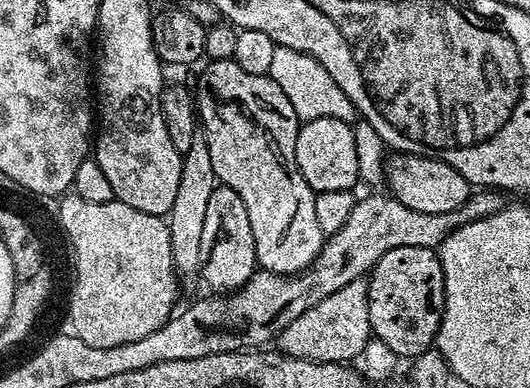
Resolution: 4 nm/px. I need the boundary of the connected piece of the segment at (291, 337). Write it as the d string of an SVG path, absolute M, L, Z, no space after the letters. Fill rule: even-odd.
M359 279L346 283L338 291L333 293L336 296L338 309L346 311L346 315L358 315L360 321L332 321L328 315L332 315L330 307L332 301L329 298L322 299L317 305L309 304L305 313L300 313L280 333L279 352L287 353L289 357L297 357L303 361L335 361L337 363L352 363L366 347L368 341L373 338L370 327L370 311L368 310L368 283L367 280ZM356 311L356 313L352 313Z

